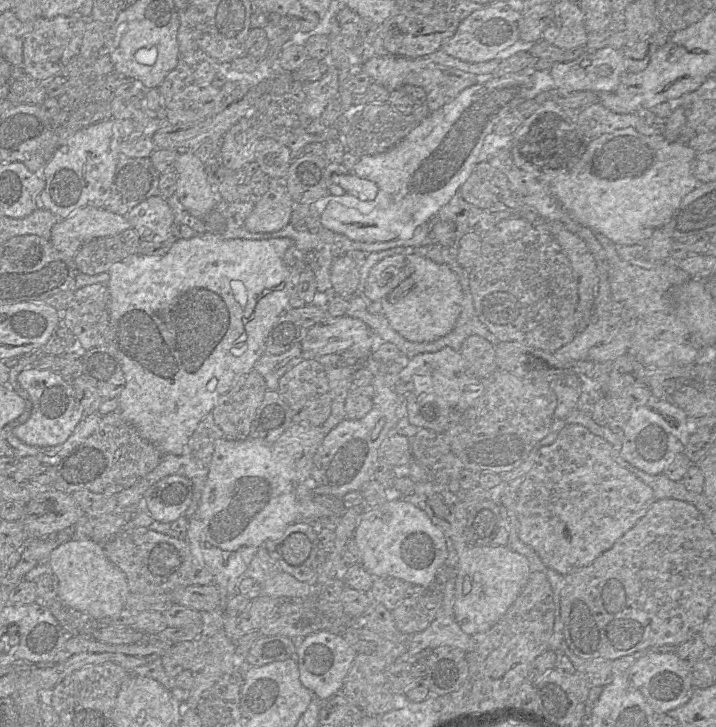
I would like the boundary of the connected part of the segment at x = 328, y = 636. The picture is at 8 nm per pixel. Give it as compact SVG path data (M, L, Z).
M319 631L297 641L296 654L301 683L314 697L328 700L342 690L357 653L343 635Z

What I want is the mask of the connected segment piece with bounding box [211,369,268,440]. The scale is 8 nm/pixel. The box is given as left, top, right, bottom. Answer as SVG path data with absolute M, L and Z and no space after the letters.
M252 369L248 374L241 377L226 394L219 397L211 413L215 423L223 431L224 438L244 440L249 437L256 412L267 390L264 378Z

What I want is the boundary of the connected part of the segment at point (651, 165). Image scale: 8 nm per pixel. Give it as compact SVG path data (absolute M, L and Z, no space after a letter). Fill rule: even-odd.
M634 128L618 129L590 140L585 153L577 164L568 173L562 173L550 182L550 193L576 221L590 228L594 233L604 235L616 246L634 245L648 238L654 230L667 223L678 209L682 199L697 187L698 180L693 174L696 154L697 152L687 144L669 141L663 135L643 135Z

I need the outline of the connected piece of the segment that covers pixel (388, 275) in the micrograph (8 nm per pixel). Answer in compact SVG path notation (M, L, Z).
M393 255L378 262L370 271L362 296L379 302L390 325L413 342L431 342L447 335L462 311L462 286L447 264L412 255Z

